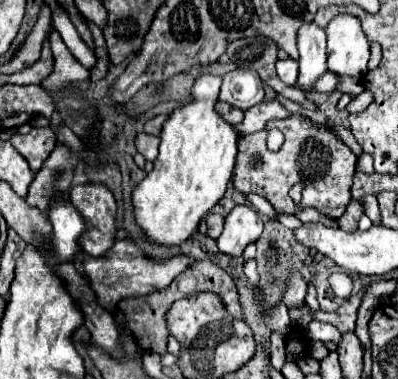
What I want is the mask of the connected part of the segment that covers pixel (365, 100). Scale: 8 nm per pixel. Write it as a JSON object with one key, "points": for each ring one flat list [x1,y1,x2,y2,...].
{"points":[[364,90,362,94,358,94,358,96,354,96,352,100,350,100,350,104,348,104,348,112,350,114,356,114,356,112,364,112,368,106,372,104,372,94,368,92,368,90]]}

